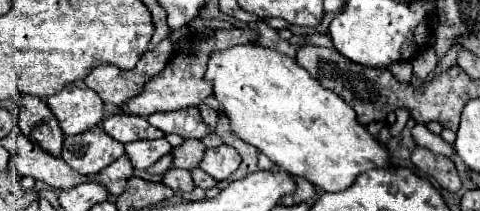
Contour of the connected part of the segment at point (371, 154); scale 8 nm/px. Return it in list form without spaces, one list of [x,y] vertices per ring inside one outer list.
[[[248,44],[248,46],[234,46],[234,48],[228,48],[228,50],[222,50],[222,52],[214,52],[208,60],[208,70],[206,70],[206,76],[208,80],[214,82],[214,98],[224,106],[224,114],[230,118],[230,124],[232,124],[232,130],[248,144],[256,146],[260,152],[264,152],[278,168],[284,168],[288,174],[294,174],[294,176],[302,176],[306,178],[308,182],[312,182],[316,188],[324,190],[324,192],[340,192],[340,190],[346,190],[358,174],[366,172],[366,170],[372,170],[372,168],[392,168],[392,162],[390,162],[390,154],[388,154],[388,148],[382,146],[362,124],[358,124],[356,120],[356,112],[338,96],[334,94],[332,90],[320,86],[320,82],[316,82],[304,68],[300,68],[296,64],[296,60],[276,52],[276,50],[270,50],[270,48],[264,48],[264,46],[258,46],[258,44]]]

